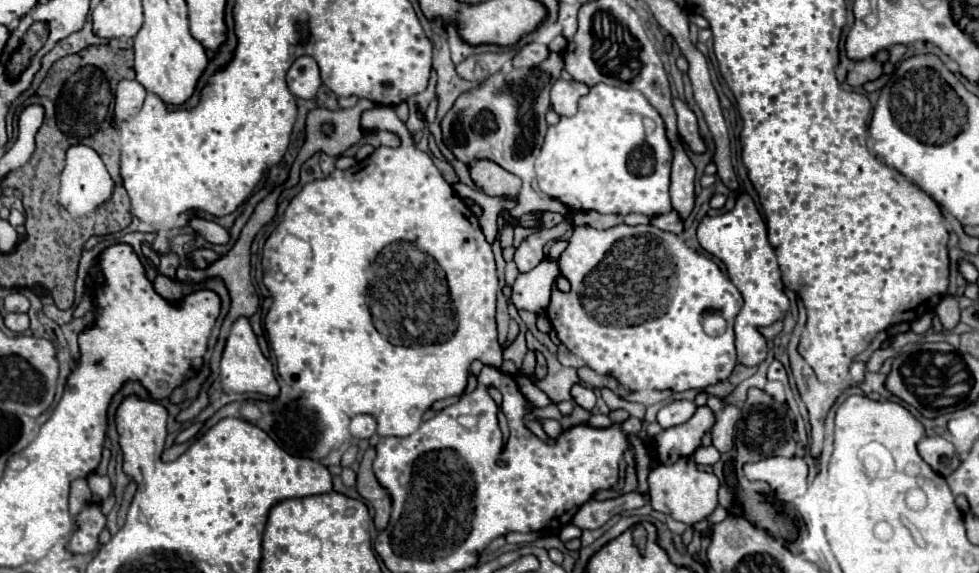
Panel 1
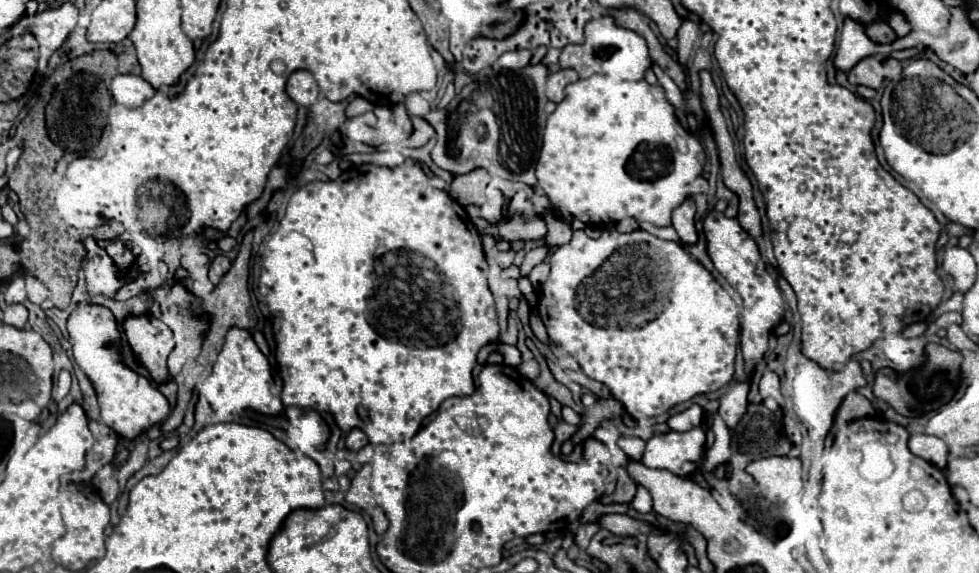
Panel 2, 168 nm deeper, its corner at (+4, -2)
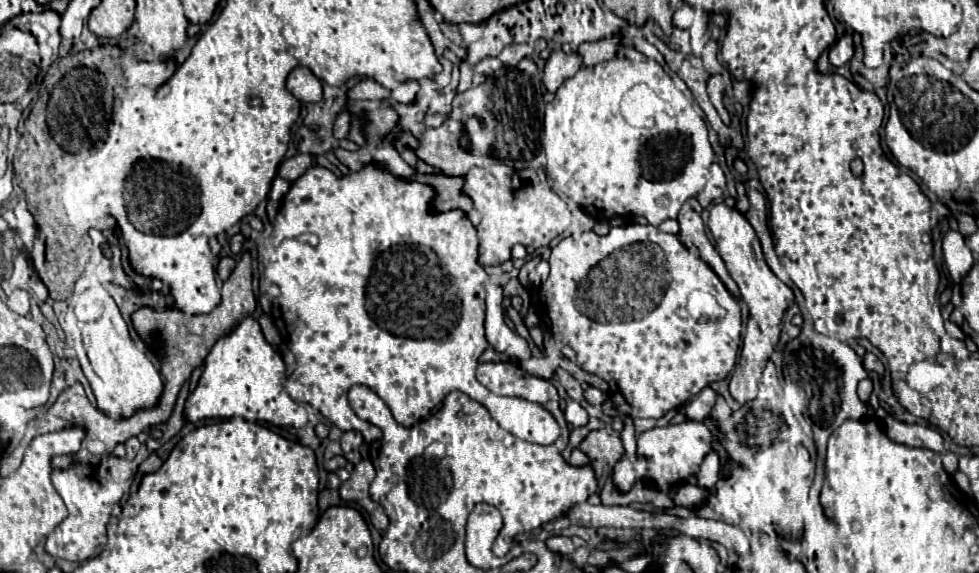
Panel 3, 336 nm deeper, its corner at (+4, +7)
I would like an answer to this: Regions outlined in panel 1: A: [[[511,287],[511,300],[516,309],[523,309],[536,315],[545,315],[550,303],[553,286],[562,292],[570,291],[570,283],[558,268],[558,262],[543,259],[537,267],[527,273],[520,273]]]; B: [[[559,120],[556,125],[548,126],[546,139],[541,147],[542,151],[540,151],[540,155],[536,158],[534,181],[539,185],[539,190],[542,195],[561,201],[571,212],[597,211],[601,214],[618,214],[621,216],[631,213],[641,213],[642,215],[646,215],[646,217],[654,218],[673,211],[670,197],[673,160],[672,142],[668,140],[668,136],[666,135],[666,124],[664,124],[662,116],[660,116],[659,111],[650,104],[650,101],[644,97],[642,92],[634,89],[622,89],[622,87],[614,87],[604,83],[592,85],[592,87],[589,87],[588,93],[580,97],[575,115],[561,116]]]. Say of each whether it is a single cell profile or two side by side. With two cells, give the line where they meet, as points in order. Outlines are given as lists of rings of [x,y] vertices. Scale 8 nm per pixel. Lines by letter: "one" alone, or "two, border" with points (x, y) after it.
A: one
B: one

